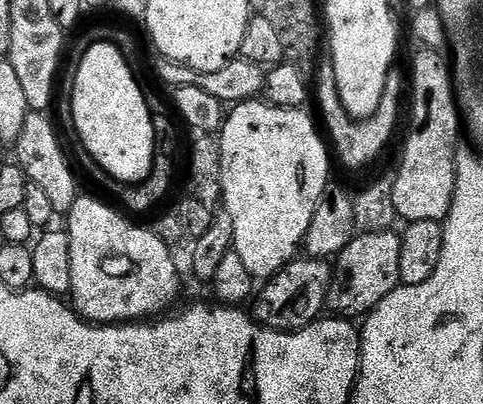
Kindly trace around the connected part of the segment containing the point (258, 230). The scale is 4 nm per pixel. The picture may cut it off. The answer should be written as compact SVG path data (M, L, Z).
M258 98L243 100L241 104L233 105L233 107L225 113L222 127L216 136L218 145L220 146L220 158L222 159L221 203L224 205L225 212L232 218L232 230L234 231L232 251L240 254L240 259L244 261L244 266L247 268L248 274L252 274L255 281L258 282L269 280L270 277L275 276L285 264L290 263L291 260L299 255L300 249L303 247L306 239L308 225L312 222L312 214L316 214L316 206L324 194L326 185L331 183L332 180L332 176L330 176L330 160L332 164L332 156L328 151L327 141L324 139L319 125L316 123L315 117L313 115L311 116L312 117L302 108L277 108L275 104L267 104Z

